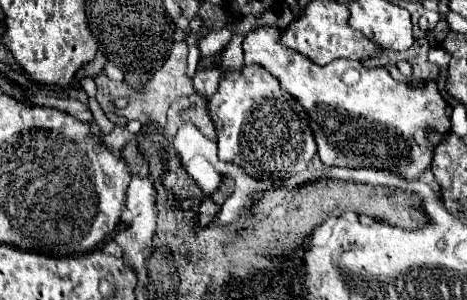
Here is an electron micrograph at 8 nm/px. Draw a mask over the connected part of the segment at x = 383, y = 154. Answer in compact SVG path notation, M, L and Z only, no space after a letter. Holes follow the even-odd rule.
M261 27L247 33L243 41L245 63L263 65L271 75L279 79L281 87L303 105L303 109L311 117L311 129L317 141L317 153L325 167L379 167L379 169L393 169L407 179L415 179L421 175L423 169L431 165L433 147L425 139L427 129L437 129L439 133L447 133L451 129L451 121L445 113L447 103L443 101L435 81L415 83L415 87L409 89L407 81L403 83L395 81L387 69L367 69L361 61L349 61L349 59L335 59L329 65L319 67L301 53L295 53L293 49L281 45L279 37L281 29L277 27ZM357 141L361 145L353 149L353 143Z

